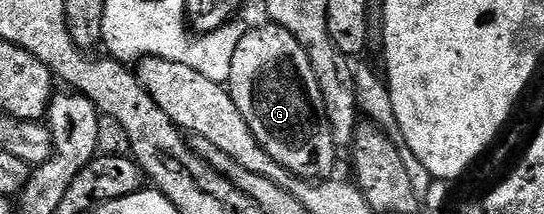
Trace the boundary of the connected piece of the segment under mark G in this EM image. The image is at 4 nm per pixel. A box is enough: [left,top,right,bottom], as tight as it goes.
[229,22,337,179]

